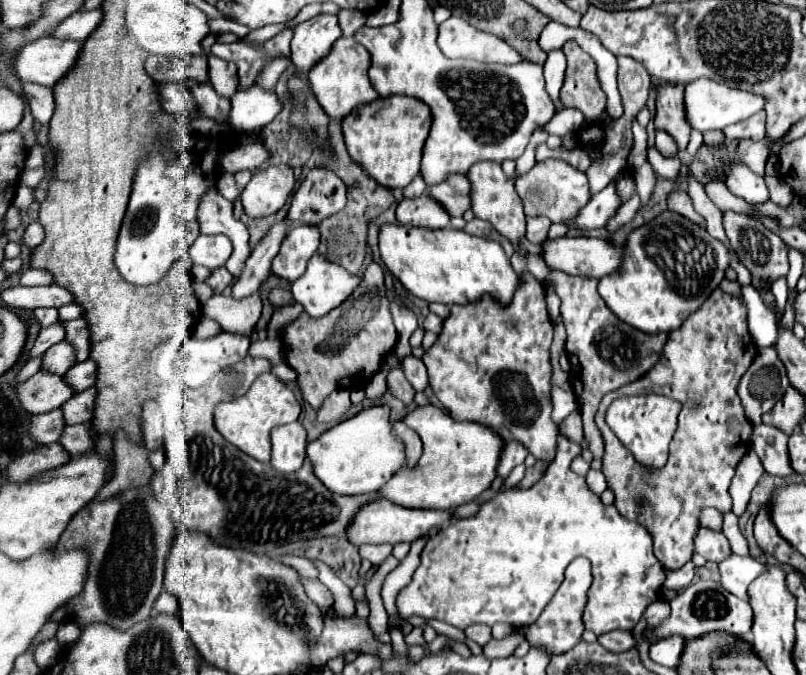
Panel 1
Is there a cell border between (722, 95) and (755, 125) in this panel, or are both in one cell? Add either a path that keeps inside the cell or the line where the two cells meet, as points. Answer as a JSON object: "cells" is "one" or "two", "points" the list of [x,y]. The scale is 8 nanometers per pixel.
{"cells":"two","points":[[722,131],[732,124],[747,120],[750,116],[764,109]]}

